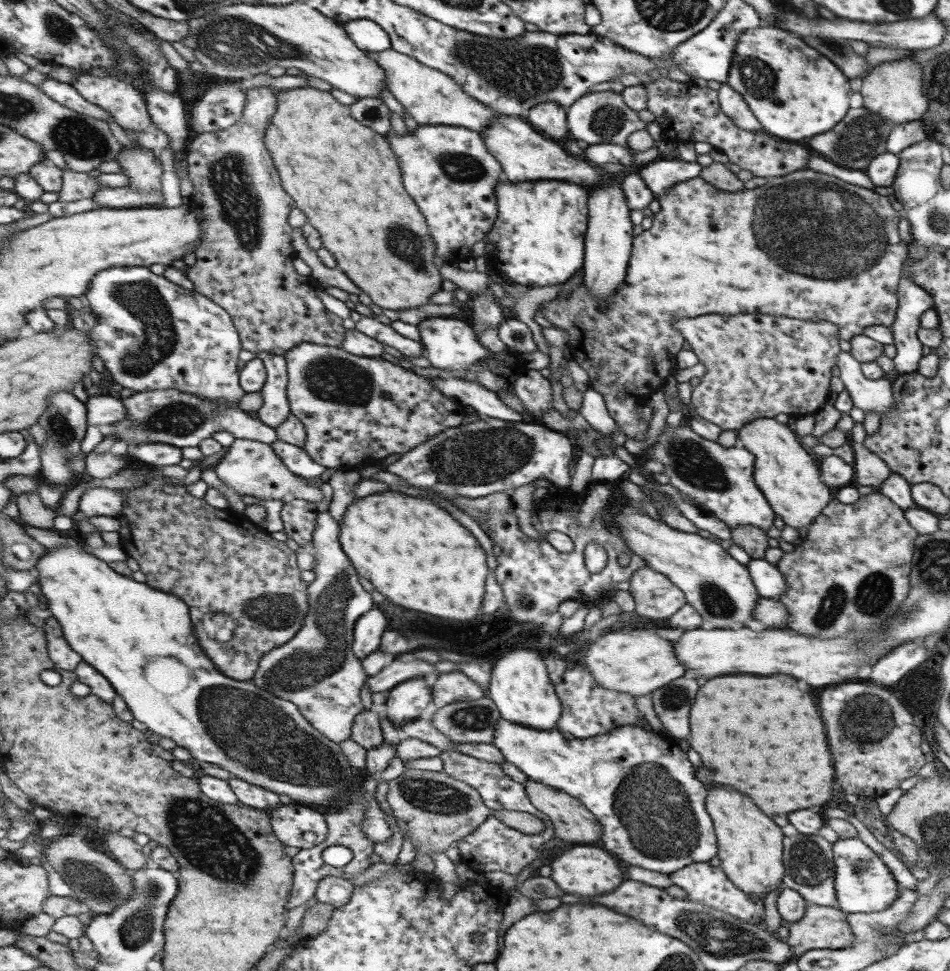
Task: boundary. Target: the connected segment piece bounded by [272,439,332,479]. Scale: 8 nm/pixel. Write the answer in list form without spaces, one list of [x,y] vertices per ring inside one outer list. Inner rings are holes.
[[[277,439],[272,447],[287,465],[287,468],[300,477],[311,479],[321,476],[326,470],[332,472],[329,467],[318,463],[308,451],[299,445]]]

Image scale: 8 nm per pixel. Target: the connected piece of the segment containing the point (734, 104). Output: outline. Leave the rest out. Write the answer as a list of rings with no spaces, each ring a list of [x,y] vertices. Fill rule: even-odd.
[[[726,82],[720,83],[717,95],[721,112],[733,122],[733,125],[745,131],[763,132],[741,95]]]

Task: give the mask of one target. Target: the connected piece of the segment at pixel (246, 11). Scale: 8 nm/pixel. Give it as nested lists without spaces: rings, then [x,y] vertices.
[[[299,1],[299,4],[289,4],[289,6],[254,5],[235,2],[233,3],[233,6],[222,6],[217,12],[213,12],[209,15],[189,19],[188,23],[190,24],[190,33],[185,37],[185,40],[189,40],[187,46],[190,46],[190,48],[194,50],[194,57],[196,60],[206,67],[206,74],[215,79],[217,78],[221,81],[247,79],[254,77],[255,75],[265,74],[265,72],[269,72],[269,70],[275,68],[275,66],[282,66],[285,69],[297,68],[305,75],[321,78],[321,80],[327,81],[333,88],[352,94],[358,99],[380,98],[380,94],[385,89],[388,90],[386,72],[384,71],[384,68],[379,66],[374,54],[371,54],[369,51],[361,50],[360,47],[356,45],[356,42],[349,36],[348,31],[342,23],[337,22],[336,19],[325,16],[319,9],[315,10],[315,8],[311,8],[311,6],[307,6],[307,4],[301,4],[301,1]]]

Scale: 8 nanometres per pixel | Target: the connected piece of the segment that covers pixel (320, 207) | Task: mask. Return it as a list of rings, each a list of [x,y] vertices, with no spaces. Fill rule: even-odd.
[[[312,87],[296,88],[283,90],[279,94],[279,104],[277,104],[277,113],[272,120],[272,125],[268,130],[268,150],[273,150],[273,158],[277,162],[277,170],[281,170],[281,180],[285,190],[293,194],[297,206],[307,214],[309,222],[321,232],[323,246],[331,250],[337,259],[338,266],[344,274],[363,292],[365,292],[381,309],[407,310],[407,308],[417,308],[423,304],[429,304],[431,298],[436,292],[443,289],[443,279],[439,275],[439,266],[435,264],[437,253],[437,243],[433,241],[433,236],[429,230],[426,216],[421,212],[420,206],[413,200],[411,194],[404,185],[404,176],[401,171],[400,161],[393,151],[392,144],[369,126],[363,126],[351,116],[351,107],[338,102],[330,91],[318,90]]]

